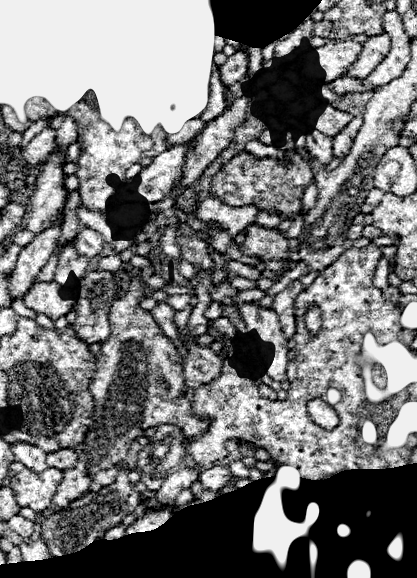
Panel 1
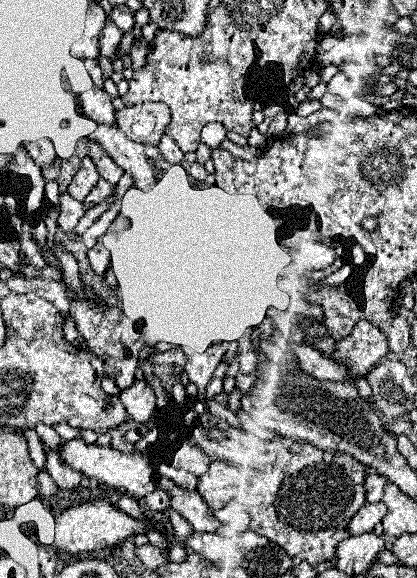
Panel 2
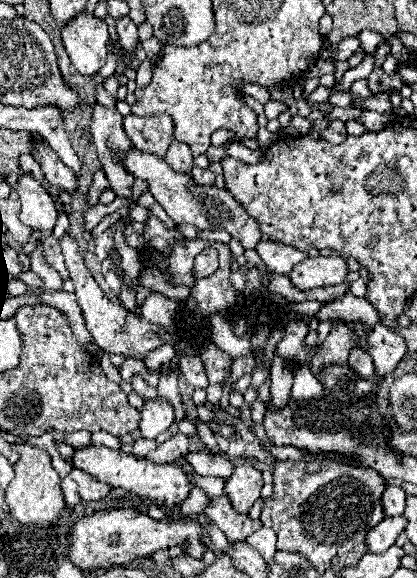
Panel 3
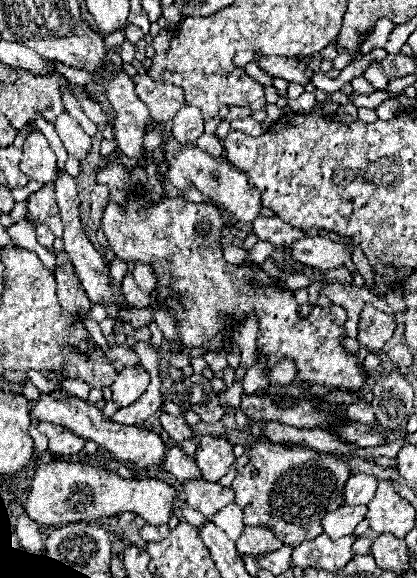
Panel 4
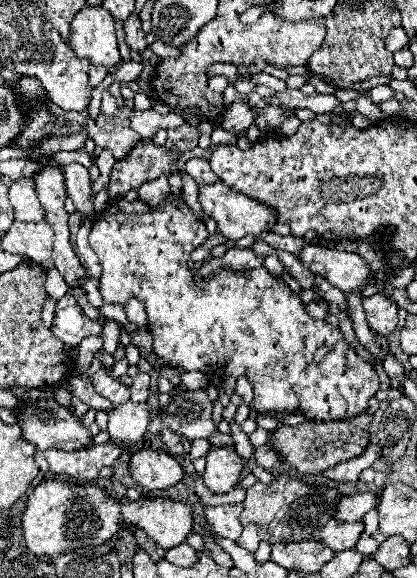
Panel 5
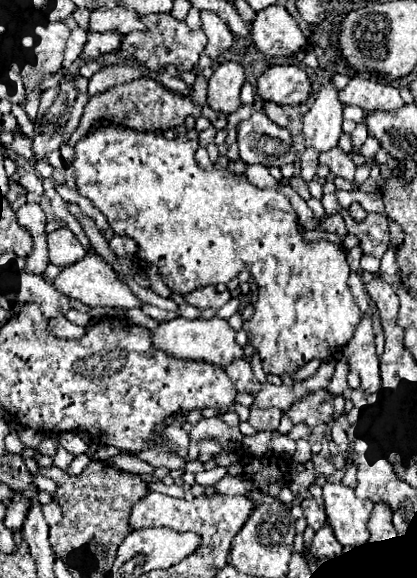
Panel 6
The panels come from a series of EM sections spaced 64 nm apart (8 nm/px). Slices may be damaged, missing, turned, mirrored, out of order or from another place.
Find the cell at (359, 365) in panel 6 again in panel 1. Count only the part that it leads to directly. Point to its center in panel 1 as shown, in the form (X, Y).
(375, 49)

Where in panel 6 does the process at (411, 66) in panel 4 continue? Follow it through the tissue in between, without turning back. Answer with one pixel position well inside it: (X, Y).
(95, 506)

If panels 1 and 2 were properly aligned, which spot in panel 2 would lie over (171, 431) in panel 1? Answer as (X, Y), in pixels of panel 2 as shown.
(369, 372)

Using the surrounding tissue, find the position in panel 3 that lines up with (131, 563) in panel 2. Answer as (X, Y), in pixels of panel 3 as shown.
(161, 572)

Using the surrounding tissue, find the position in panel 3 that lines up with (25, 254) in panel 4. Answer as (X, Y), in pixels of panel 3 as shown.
(34, 306)

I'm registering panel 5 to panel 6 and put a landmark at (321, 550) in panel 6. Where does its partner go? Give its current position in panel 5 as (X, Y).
(126, 4)

